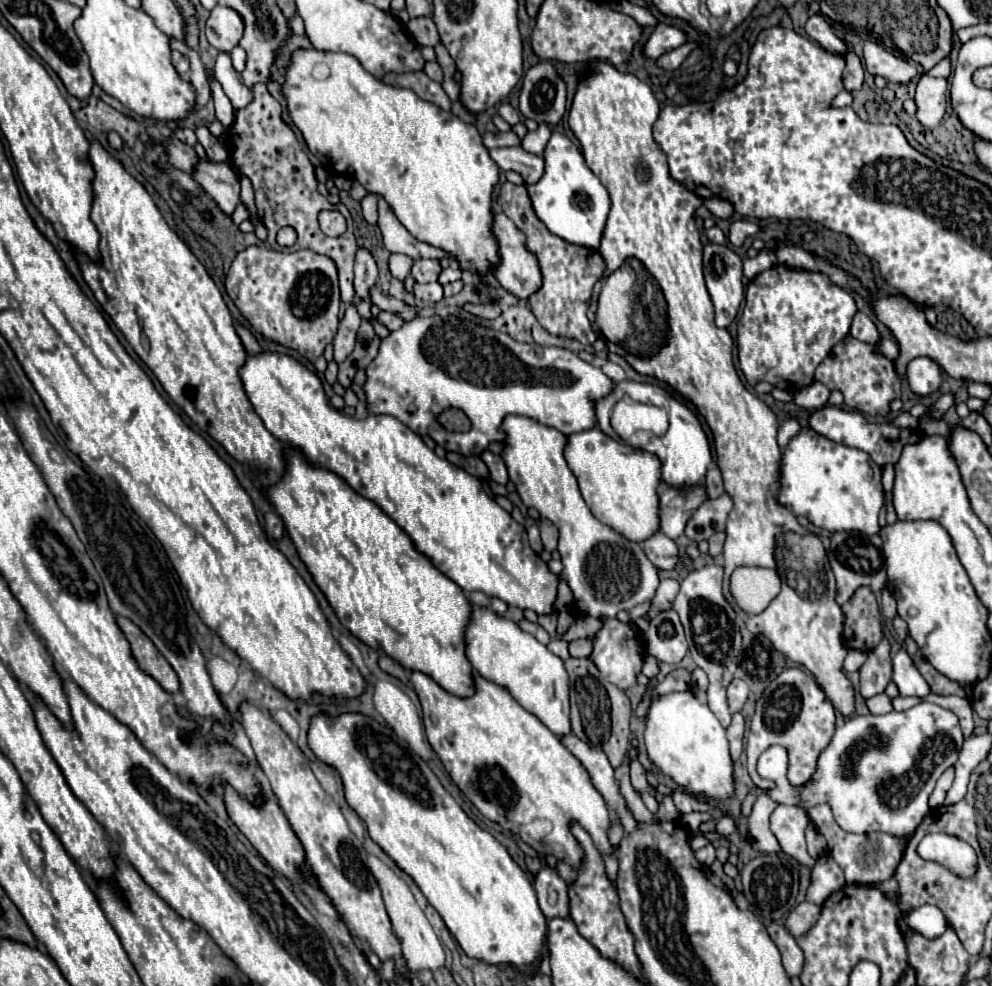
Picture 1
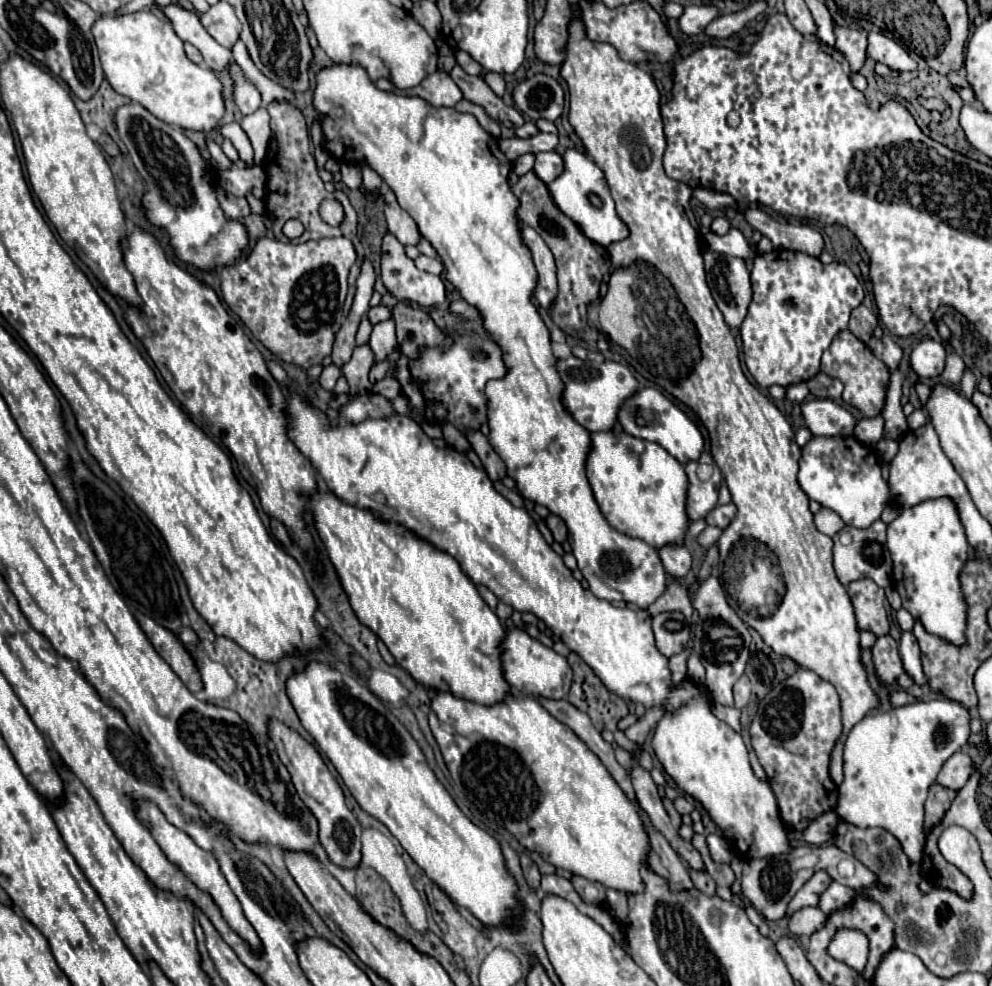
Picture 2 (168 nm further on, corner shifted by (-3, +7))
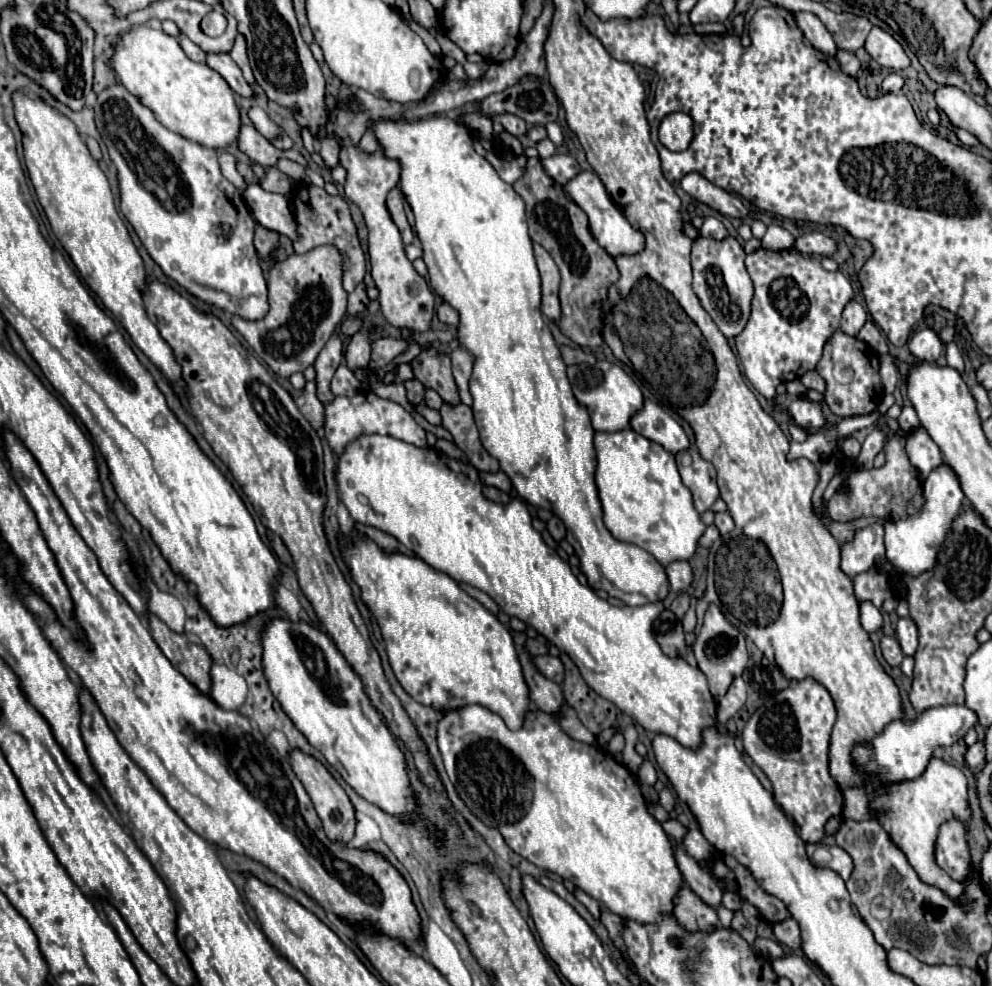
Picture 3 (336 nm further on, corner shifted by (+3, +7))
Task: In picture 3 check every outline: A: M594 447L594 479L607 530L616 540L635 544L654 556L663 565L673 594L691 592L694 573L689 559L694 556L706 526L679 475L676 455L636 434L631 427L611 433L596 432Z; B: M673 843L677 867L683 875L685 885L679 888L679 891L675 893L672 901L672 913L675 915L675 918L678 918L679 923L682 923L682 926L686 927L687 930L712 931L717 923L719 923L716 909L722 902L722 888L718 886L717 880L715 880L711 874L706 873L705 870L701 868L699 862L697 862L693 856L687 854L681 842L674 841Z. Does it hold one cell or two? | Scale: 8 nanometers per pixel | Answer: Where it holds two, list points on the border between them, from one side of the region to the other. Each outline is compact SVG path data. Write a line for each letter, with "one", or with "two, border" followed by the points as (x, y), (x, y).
A: two, border (688, 561), (686, 559), (676, 559), (663, 566)
B: two, border (685, 885), (690, 887), (715, 909)

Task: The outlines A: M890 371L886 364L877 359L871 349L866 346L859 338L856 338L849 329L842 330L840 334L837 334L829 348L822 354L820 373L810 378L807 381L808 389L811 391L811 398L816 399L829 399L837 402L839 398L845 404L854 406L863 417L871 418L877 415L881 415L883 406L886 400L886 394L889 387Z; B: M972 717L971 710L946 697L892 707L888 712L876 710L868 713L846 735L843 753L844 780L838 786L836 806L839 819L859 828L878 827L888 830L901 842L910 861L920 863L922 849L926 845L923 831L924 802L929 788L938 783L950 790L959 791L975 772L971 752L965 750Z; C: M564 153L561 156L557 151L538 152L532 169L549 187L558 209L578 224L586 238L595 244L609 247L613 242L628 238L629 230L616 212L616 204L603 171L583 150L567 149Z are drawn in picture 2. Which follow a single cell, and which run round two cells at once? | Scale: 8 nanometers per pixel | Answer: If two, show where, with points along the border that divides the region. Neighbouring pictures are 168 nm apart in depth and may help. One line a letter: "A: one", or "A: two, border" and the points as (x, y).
A: two, border (820, 373), (823, 372), (836, 377), (843, 384), (841, 398)
B: two, border (964, 749), (957, 750), (940, 767), (935, 778), (936, 782)
C: two, border (562, 156), (563, 169), (557, 177), (547, 184)

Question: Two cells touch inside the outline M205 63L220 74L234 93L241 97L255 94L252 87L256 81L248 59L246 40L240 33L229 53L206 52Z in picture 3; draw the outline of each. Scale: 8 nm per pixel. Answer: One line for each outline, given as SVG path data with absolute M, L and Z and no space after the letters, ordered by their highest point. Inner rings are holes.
M240 33L235 37L234 46L231 48L229 56L231 56L235 64L239 66L239 69L241 69L243 79L249 83L249 86L253 87L256 81L248 59L246 40Z
M206 52L205 63L220 74L234 93L241 97L252 97L255 94L254 89L243 79L241 69L229 53Z

